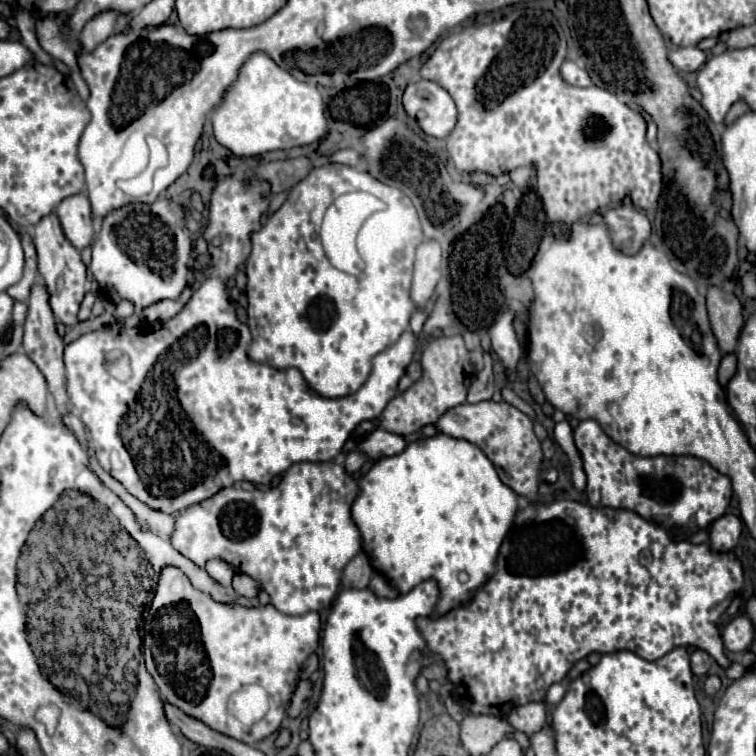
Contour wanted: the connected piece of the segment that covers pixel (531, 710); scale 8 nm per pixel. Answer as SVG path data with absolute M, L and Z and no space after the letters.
M542 701L536 703L526 703L510 711L508 723L526 735L534 735L546 725L546 705Z

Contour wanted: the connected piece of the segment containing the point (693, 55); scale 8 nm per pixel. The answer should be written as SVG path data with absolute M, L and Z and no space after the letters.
M698 47L670 49L668 55L670 55L670 63L680 71L698 71L706 61L706 53L700 51Z

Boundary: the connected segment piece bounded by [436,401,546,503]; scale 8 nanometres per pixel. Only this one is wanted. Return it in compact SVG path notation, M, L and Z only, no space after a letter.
M482 401L476 405L462 403L458 407L452 407L438 419L436 429L440 433L446 433L450 437L466 439L474 445L478 445L486 457L494 463L500 479L504 485L508 485L514 493L520 497L526 497L531 502L546 502L538 497L538 483L540 483L540 469L542 469L542 449L540 441L534 435L534 423L530 417L526 417L516 407L508 405L506 401L494 403L494 401Z

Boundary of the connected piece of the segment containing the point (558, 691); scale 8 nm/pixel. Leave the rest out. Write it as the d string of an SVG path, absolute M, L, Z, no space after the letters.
M554 683L554 685L548 689L548 693L546 693L546 703L550 703L550 705L560 703L562 697L564 697L564 693L566 693L564 683Z

